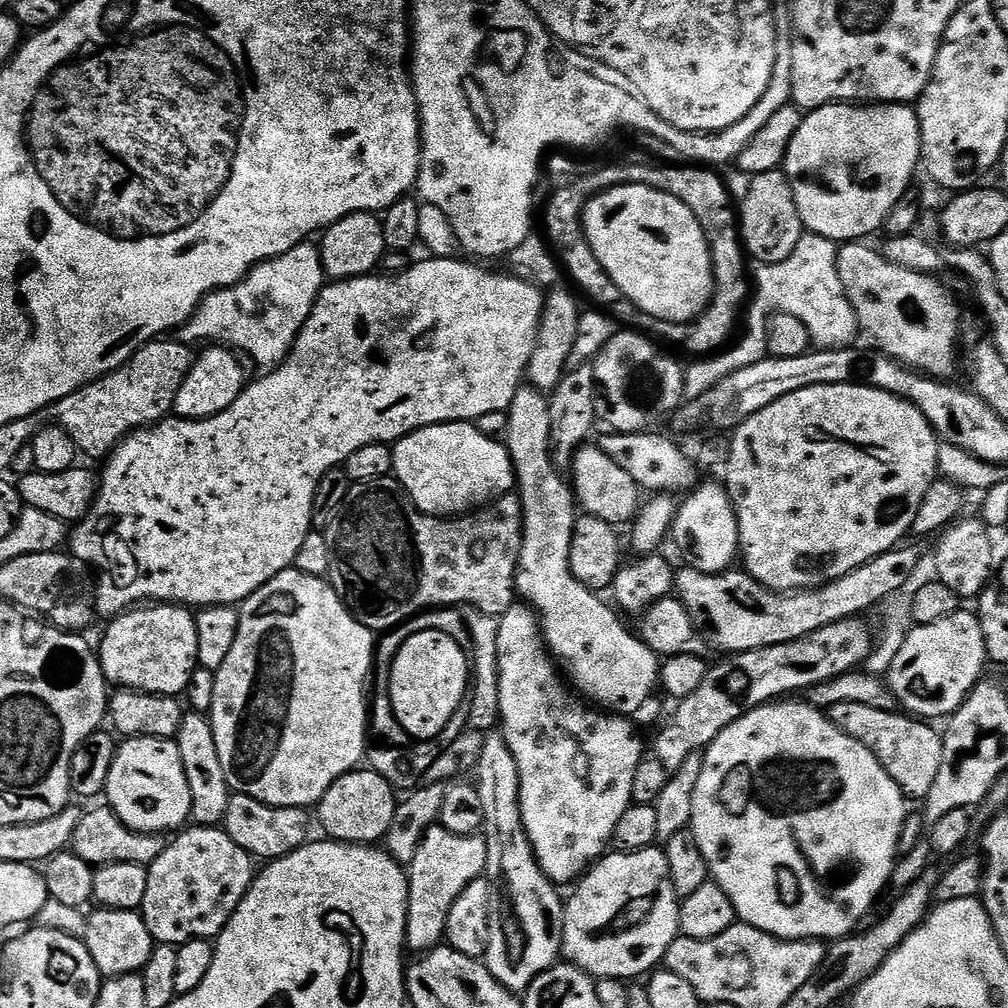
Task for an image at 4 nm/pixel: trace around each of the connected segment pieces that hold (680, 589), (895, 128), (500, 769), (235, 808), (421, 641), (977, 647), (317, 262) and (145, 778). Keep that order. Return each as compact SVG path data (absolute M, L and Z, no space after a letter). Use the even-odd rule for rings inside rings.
M897 546L892 551L850 570L850 574L842 574L829 584L803 592L772 592L762 586L747 571L729 570L726 572L699 572L697 568L681 567L676 573L675 595L686 606L694 626L700 632L705 645L721 648L724 654L749 652L766 646L778 646L782 642L794 642L794 638L802 638L806 634L814 634L814 630L822 630L822 626L830 626L834 622L863 617L863 612L871 610L875 604L891 598L908 584L912 571L920 564L920 552L916 548Z
M833 102L831 104L827 104L826 106L822 106L821 108L811 109L805 115L804 121L802 122L802 126L798 126L798 134L794 134L794 138L790 142L790 146L788 147L788 153L786 154L786 158L784 159L782 168L783 171L787 172L788 180L792 184L792 189L794 190L794 202L798 206L798 214L802 218L802 222L804 223L805 229L813 236L825 236L826 238L830 238L831 240L835 240L837 242L860 242L865 238L864 236L868 236L871 232L880 232L884 227L884 220L890 214L890 210L894 210L894 206L898 202L898 198L902 198L904 193L909 191L910 185L908 184L912 180L912 175L915 174L916 168L918 172L918 165L921 163L922 157L920 155L920 117L917 116L915 107L909 106L907 104L881 104L879 102L864 102L864 103L856 103L856 102Z
M493 730L484 738L482 754L478 754L478 762L474 769L474 783L482 802L486 879L490 886L490 938L482 959L488 965L490 974L503 988L523 994L534 982L534 978L538 978L538 974L550 970L561 959L565 901L562 896L560 900L559 894L556 893L559 892L557 885L553 884L548 879L548 875L540 869L540 863L536 861L534 850L530 846L530 838L522 822L517 763L514 762L514 756L510 754L510 746L506 746L503 735L499 731Z
M232 794L224 811L222 827L226 835L234 838L234 842L238 842L238 846L242 846L242 850L246 850L257 861L271 862L306 843L309 819L309 813L302 808L279 808L249 796Z
M438 629L414 634L397 648L388 669L390 702L396 720L413 741L434 739L442 733L469 691L470 657L458 641Z
M961 610L942 618L942 622L913 627L904 637L902 650L894 654L886 683L905 713L925 722L943 721L964 705L964 699L985 675L984 664L988 663L979 615Z
M312 242L294 246L294 250L278 254L278 258L254 265L234 286L217 288L205 296L196 313L180 325L179 343L235 350L254 367L271 370L292 351L292 343L298 338L306 318L310 318L325 283L319 247Z
M141 736L125 739L117 747L104 792L108 796L107 807L134 832L175 833L189 823L192 815L190 782L186 782L182 754L178 754L175 739Z

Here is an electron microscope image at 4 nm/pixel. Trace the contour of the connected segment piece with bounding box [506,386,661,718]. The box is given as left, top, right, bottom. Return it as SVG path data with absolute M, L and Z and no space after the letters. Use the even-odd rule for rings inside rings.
M521 386L516 391L514 402L507 410L506 447L512 456L512 465L516 471L516 488L524 511L524 537L520 547L520 557L516 563L514 583L520 591L519 599L538 613L545 645L570 684L572 679L571 687L593 705L609 713L632 718L635 717L635 712L651 698L652 691L657 691L661 661L656 653L651 652L640 641L639 635L632 633L631 636L627 626L619 620L621 617L615 611L612 613L600 601L603 599L597 593L582 586L582 582L578 582L578 578L574 578L570 570L570 542L576 525L578 505L569 481L565 477L564 480L560 477L563 475L552 464L550 450L547 448L547 439L550 438L548 399L549 397L539 392L537 388Z

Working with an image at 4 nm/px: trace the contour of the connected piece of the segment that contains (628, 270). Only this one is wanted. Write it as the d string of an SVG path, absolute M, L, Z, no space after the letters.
M623 184L617 188L605 188L597 191L584 208L582 223L584 236L588 239L590 250L594 250L594 258L598 258L598 262L602 262L602 270L606 270L606 274L617 284L621 297L625 301L629 300L638 311L653 316L656 322L691 325L708 309L708 305L712 302L712 291L716 288L716 274L712 271L712 252L708 249L708 239L698 222L698 218L694 218L694 214L690 214L688 207L678 198L666 194L661 188L651 188L641 184Z

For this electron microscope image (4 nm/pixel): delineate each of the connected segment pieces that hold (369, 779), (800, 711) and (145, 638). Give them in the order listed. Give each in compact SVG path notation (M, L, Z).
M357 770L338 778L338 782L334 782L334 786L330 786L330 790L326 790L326 794L320 799L318 805L318 811L320 811L318 818L322 822L322 826L326 826L328 839L338 840L341 844L367 844L372 846L387 837L390 822L394 822L394 810L397 803L397 790L392 788L390 782L382 778L380 773L371 770Z
M773 702L771 704L764 704L761 708L755 708L755 710L746 713L742 718L738 718L738 722L726 726L726 730L722 730L722 734L718 734L718 738L714 738L714 742L704 752L702 775L698 778L698 786L694 786L694 810L692 811L690 830L694 834L694 838L698 838L698 846L702 846L702 854L708 863L711 879L715 880L718 886L722 886L722 890L726 890L726 898L730 898L730 902L734 902L736 915L743 923L754 926L771 936L777 936L780 940L822 940L825 942L835 942L843 937L853 935L861 927L860 919L871 910L872 903L883 894L884 887L889 887L892 871L896 868L900 835L902 834L902 826L906 819L906 811L904 812L906 797L904 791L894 782L894 778L890 778L890 774L886 774L882 762L878 762L876 755L870 750L866 750L866 746L862 746L862 742L842 734L842 730L838 730L838 726L834 726L821 709L814 708L807 702L801 702L801 704L788 703L792 702Z
M153 603L151 606L136 606L121 612L111 621L98 644L100 665L109 685L129 692L149 692L155 696L179 697L190 682L190 674L198 666L198 638L196 637L196 618L187 607L179 604Z

